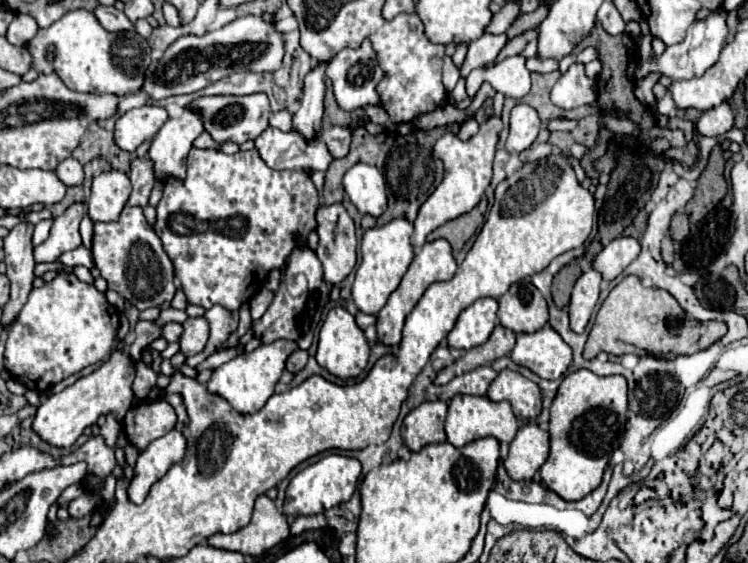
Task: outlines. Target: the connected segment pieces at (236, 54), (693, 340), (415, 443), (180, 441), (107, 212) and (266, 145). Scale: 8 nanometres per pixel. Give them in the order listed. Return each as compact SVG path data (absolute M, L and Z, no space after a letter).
M268 14L242 16L204 36L186 34L178 38L174 44L168 46L168 50L160 60L148 66L140 90L148 92L152 100L162 100L176 94L192 94L220 78L226 78L228 74L244 72L244 62L246 62L246 72L276 70L280 68L282 56L284 56L282 36L274 30L270 16Z
M626 276L604 300L596 314L596 322L590 330L584 346L584 358L596 358L600 352L622 354L652 354L652 356L684 356L710 348L728 332L724 322L690 320L674 296L660 288L644 288L636 276Z
M442 400L424 402L404 418L402 440L412 452L418 452L428 444L438 444L446 440L444 434L446 408L448 406Z
M172 430L166 436L150 442L148 448L140 452L134 466L134 476L128 482L130 502L142 504L150 486L184 458L184 450L186 440L178 430Z
M120 170L102 172L92 182L88 216L92 222L114 222L130 196L130 180Z
M268 126L254 142L262 160L272 170L314 172L314 170L326 170L334 160L330 150L326 150L326 144L322 142L320 134L318 142L310 146L310 142L302 142L302 138L294 134L294 130L282 132L278 128Z

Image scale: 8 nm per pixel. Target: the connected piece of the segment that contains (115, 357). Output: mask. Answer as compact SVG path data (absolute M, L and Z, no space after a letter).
M118 348L112 350L108 360L102 362L100 368L78 378L74 384L66 386L62 392L44 400L36 412L32 428L48 444L58 446L58 448L70 448L78 440L78 436L84 432L84 428L94 426L100 416L104 416L108 412L116 412L118 420L122 422L122 418L126 416L126 412L132 406L134 376L136 376L136 362L122 350L118 350Z

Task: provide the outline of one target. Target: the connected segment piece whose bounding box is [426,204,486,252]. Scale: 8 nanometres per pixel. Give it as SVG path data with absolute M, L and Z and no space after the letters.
M484 204L482 206L476 206L472 212L456 218L456 220L450 220L446 222L444 226L436 228L426 240L428 242L434 242L438 238L446 238L452 246L454 252L460 252L464 248L464 244L474 236L474 232L484 224Z

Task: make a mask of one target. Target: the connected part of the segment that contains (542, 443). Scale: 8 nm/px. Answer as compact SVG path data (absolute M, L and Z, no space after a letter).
M526 424L510 444L504 468L512 480L532 480L550 454L548 432L538 424Z

